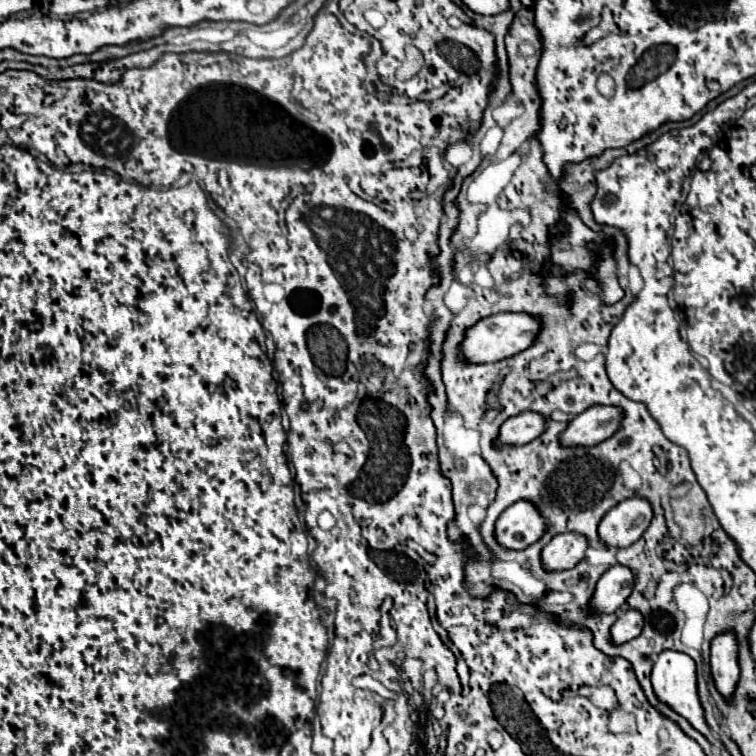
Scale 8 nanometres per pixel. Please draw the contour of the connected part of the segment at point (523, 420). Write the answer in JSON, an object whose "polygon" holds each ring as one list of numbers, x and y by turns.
{"polygon":[[523,411,521,415,515,415,513,419,507,419,507,423,501,425,497,443,513,443,523,445,533,439,537,439,547,429,547,417,537,411]]}

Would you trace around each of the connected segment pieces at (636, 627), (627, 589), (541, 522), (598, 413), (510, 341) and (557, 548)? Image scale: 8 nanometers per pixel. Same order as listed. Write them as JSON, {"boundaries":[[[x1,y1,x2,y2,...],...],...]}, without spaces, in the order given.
{"boundaries":[[[627,609,623,613,619,613,619,619,615,621,615,625,611,627,611,639,615,643,625,643,635,639,637,635,641,635,643,631,643,615,637,609]],[[619,563,609,567,597,583,591,607,597,613,617,611,631,595,633,583,635,583,635,573,629,567,619,565]],[[521,499,507,507,495,525,495,537,507,549,525,549,527,545,539,541,545,531,547,521,529,499]],[[593,405,587,411,579,413,565,433,561,435,563,445,597,445,609,437,613,437,623,419,623,409,615,405]],[[497,313,481,319,475,327,465,333,461,353,471,363,495,363,529,349,537,341,541,327,541,321,529,313]],[[561,533,551,539,541,551,541,561,547,571,571,569,581,559,589,547,589,539,581,533]]]}

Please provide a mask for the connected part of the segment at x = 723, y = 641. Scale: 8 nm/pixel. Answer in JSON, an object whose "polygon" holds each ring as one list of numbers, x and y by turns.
{"polygon":[[725,631,711,641,711,673,723,697,731,697,739,679,739,651,733,631]]}

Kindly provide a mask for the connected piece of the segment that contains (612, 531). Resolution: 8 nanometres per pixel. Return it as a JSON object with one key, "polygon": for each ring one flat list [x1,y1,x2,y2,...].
{"polygon":[[633,495,613,507,599,527,599,537,613,547,629,547,635,543,653,519,653,507,645,497]]}

